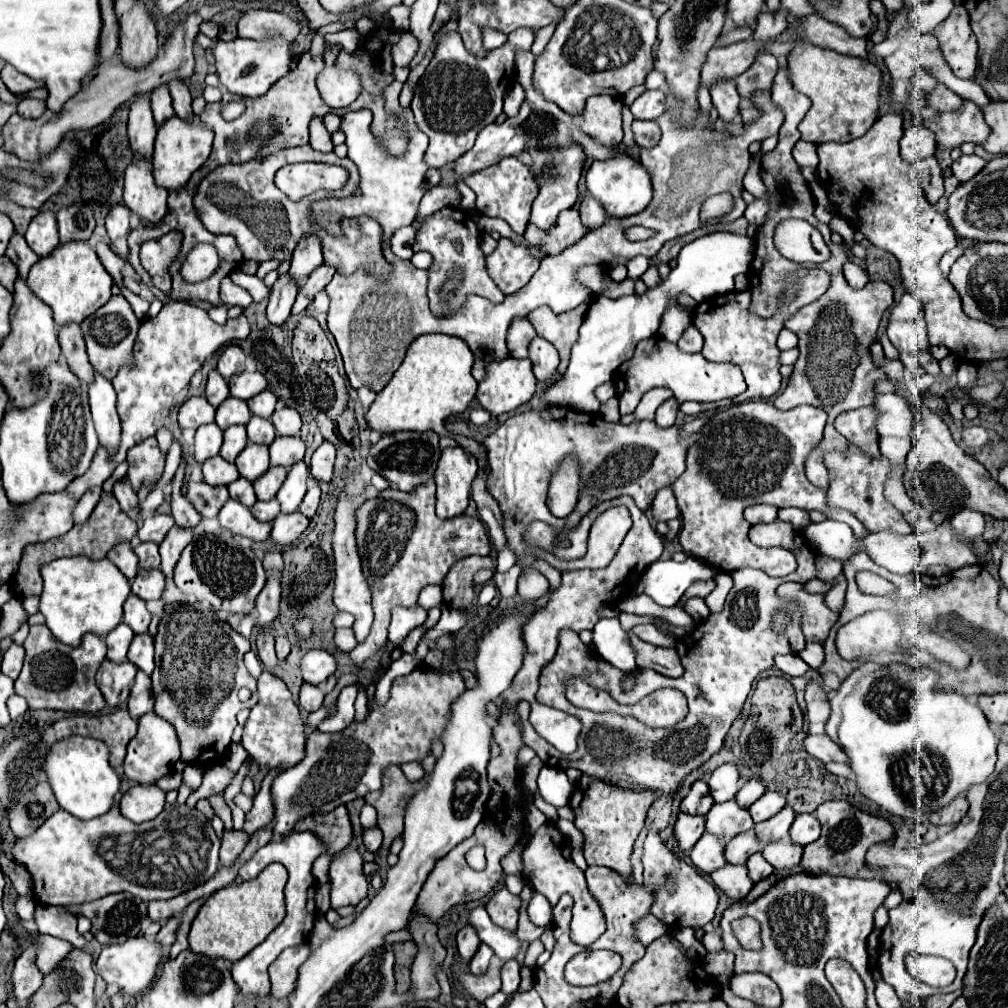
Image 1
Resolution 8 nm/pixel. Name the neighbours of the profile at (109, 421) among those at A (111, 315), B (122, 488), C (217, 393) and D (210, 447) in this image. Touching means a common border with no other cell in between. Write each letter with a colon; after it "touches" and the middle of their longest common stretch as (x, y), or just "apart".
A: touches (102, 374)
B: apart
C: apart
D: apart

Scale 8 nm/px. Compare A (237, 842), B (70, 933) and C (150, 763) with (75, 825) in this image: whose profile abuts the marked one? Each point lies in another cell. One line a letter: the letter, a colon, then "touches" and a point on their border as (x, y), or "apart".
A: touches (218, 851)
B: touches (50, 905)
C: apart

